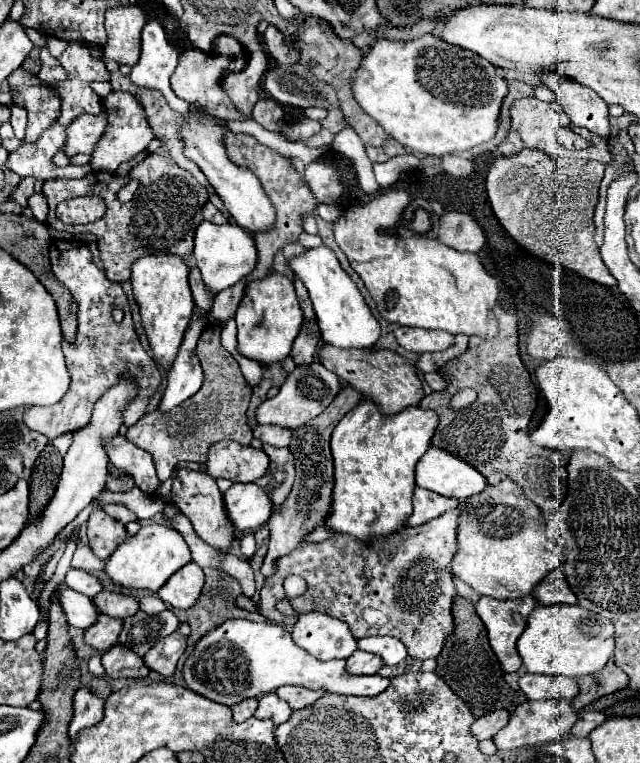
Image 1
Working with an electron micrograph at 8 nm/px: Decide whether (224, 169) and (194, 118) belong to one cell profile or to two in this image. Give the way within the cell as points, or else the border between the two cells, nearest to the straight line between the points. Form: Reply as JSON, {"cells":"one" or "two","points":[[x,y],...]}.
{"cells":"one","points":[[204,143]]}

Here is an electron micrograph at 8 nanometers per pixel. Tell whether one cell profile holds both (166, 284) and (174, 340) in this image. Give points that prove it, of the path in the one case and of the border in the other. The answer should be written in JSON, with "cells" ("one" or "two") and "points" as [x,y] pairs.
{"cells":"one","points":[[173,335]]}

